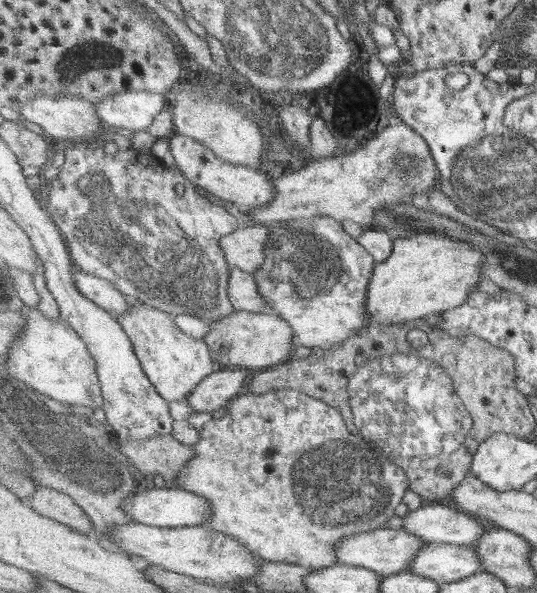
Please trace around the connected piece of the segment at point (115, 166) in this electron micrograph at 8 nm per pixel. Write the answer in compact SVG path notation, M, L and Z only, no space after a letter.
M91 143L89 145L70 144L65 147L65 151L66 162L63 164L59 177L51 181L52 188L46 203L50 214L54 216L54 221L62 228L63 235L70 246L74 256L74 263L77 265L78 270L86 271L87 274L98 275L99 278L110 279L119 291L125 292L133 300L140 300L143 303L150 304L152 307L158 307L159 310L167 311L174 317L196 315L209 322L223 319L223 317L235 313L234 303L230 300L232 268L230 263L227 262L222 240L243 226L243 221L238 213L228 206L215 201L208 194L199 194L200 191L197 190L197 186L194 183L183 177L177 170L173 170L169 165L161 162L153 152L147 153L145 150L131 148L127 151L121 151L119 156L111 157L112 147L110 145L103 147Z

